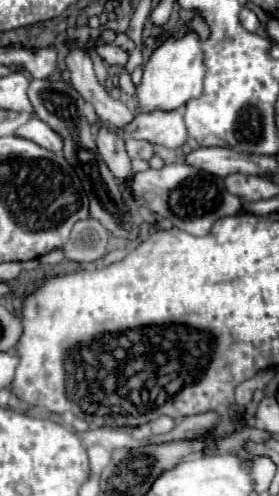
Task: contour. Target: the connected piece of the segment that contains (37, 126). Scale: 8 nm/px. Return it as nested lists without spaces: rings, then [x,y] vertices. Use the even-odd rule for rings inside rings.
[[[32,118],[28,120],[24,126],[20,126],[16,130],[16,136],[22,136],[22,138],[28,138],[36,144],[40,144],[42,148],[46,150],[52,150],[52,152],[62,152],[64,148],[64,142],[60,142],[60,134],[56,134],[44,120],[40,118]]]

